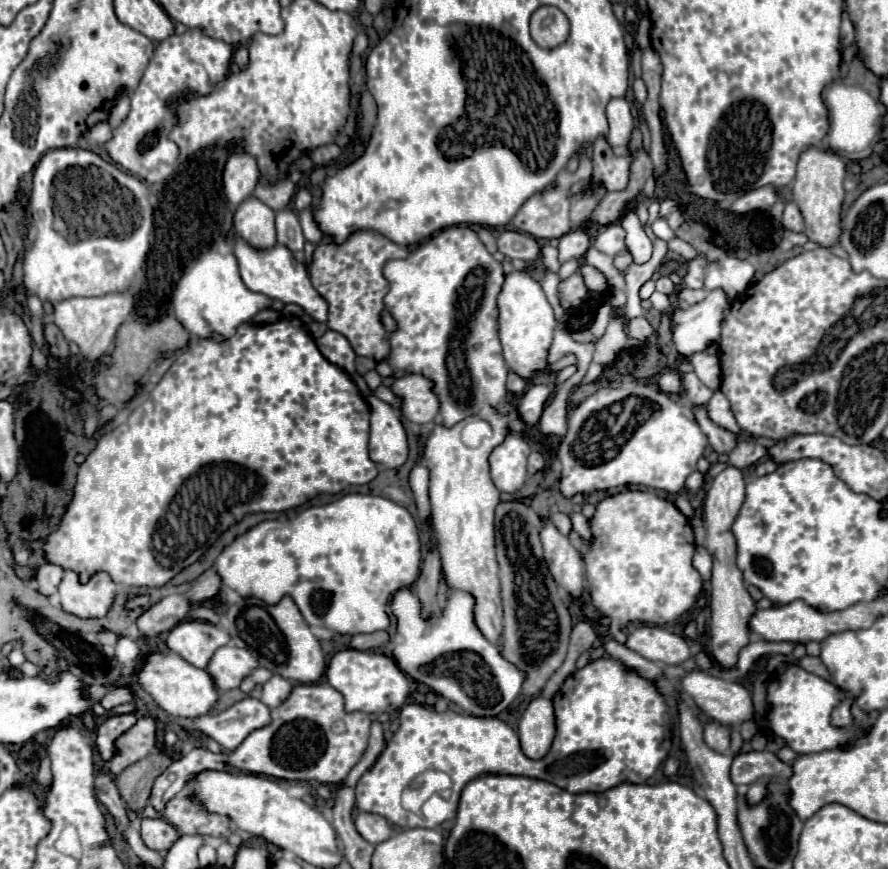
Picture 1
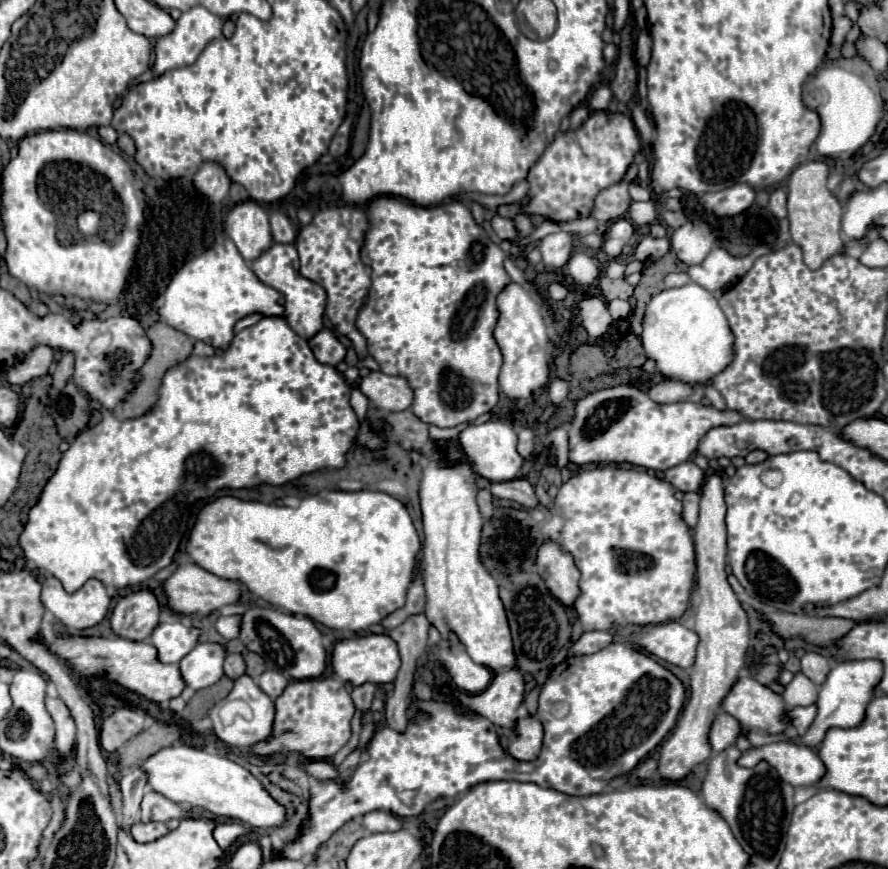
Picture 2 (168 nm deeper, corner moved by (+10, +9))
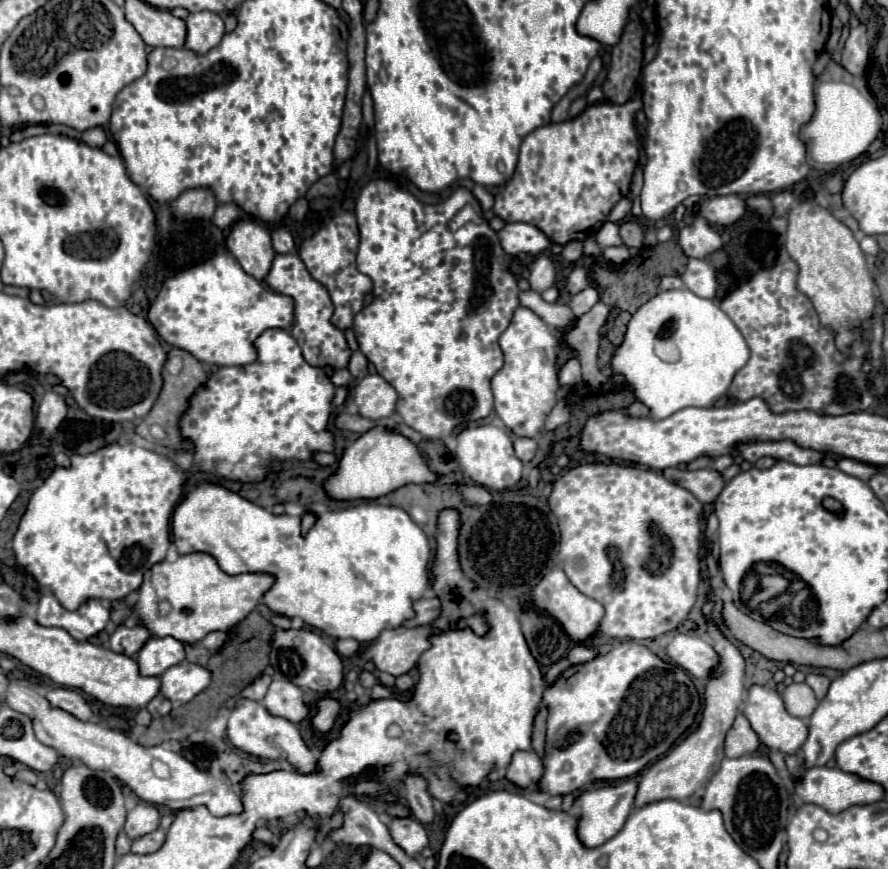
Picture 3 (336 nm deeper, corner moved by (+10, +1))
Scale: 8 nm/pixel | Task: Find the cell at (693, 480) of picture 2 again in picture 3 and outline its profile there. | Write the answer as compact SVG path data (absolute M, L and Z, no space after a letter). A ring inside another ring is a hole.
M664 469L664 477L672 483L682 485L684 489L688 489L694 497L698 497L698 501L702 503L712 503L720 491L724 489L724 481L720 477L720 473L712 471L712 469L700 469L700 471L688 471L688 469Z

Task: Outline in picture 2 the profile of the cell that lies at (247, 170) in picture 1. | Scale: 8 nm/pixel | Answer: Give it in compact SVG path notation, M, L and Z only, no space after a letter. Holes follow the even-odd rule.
M208 161L192 177L192 185L196 187L196 191L206 195L212 203L222 203L228 197L230 179L226 177L226 171L218 163Z

